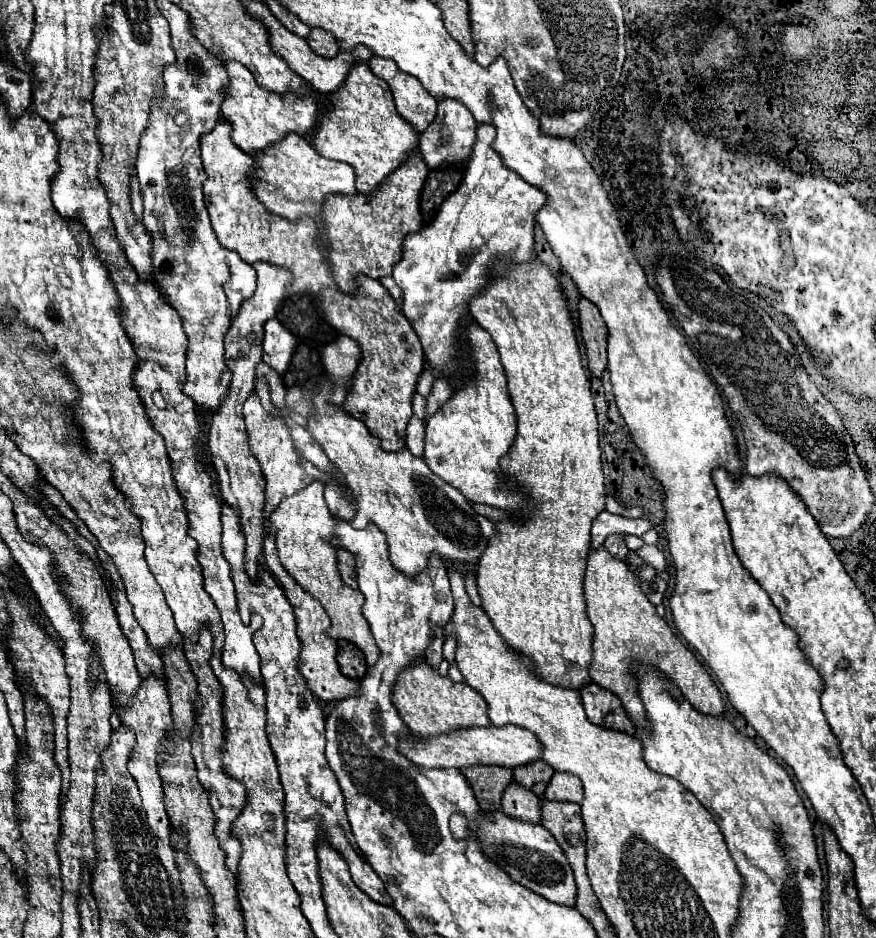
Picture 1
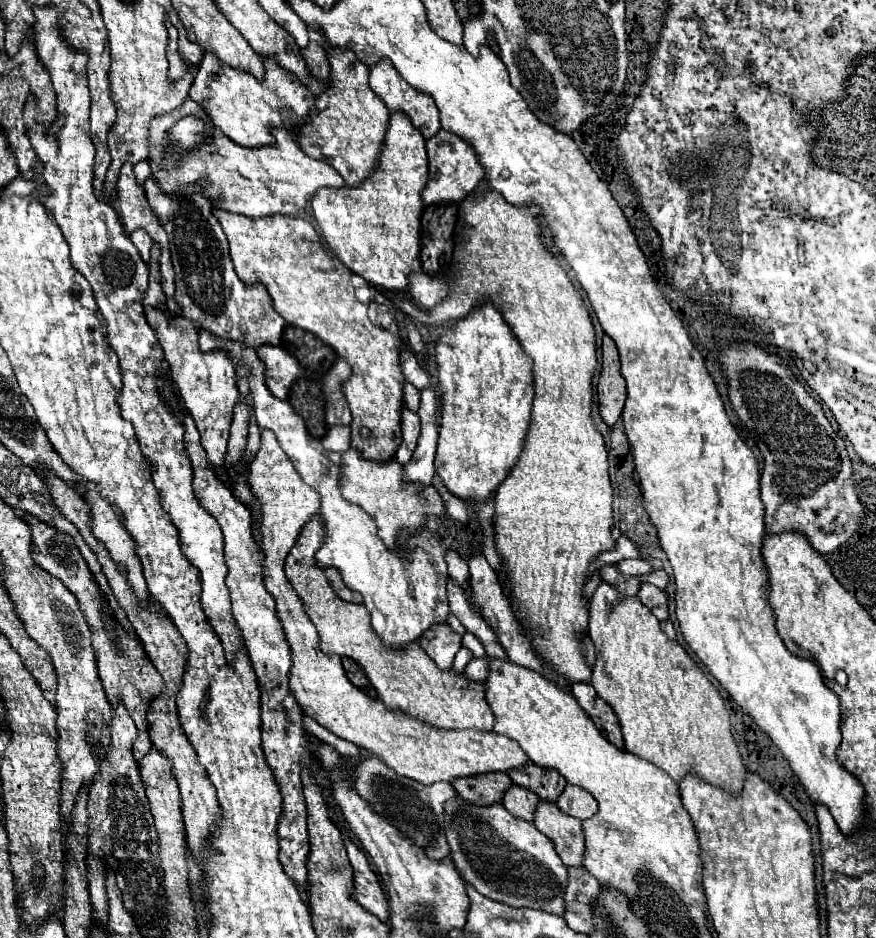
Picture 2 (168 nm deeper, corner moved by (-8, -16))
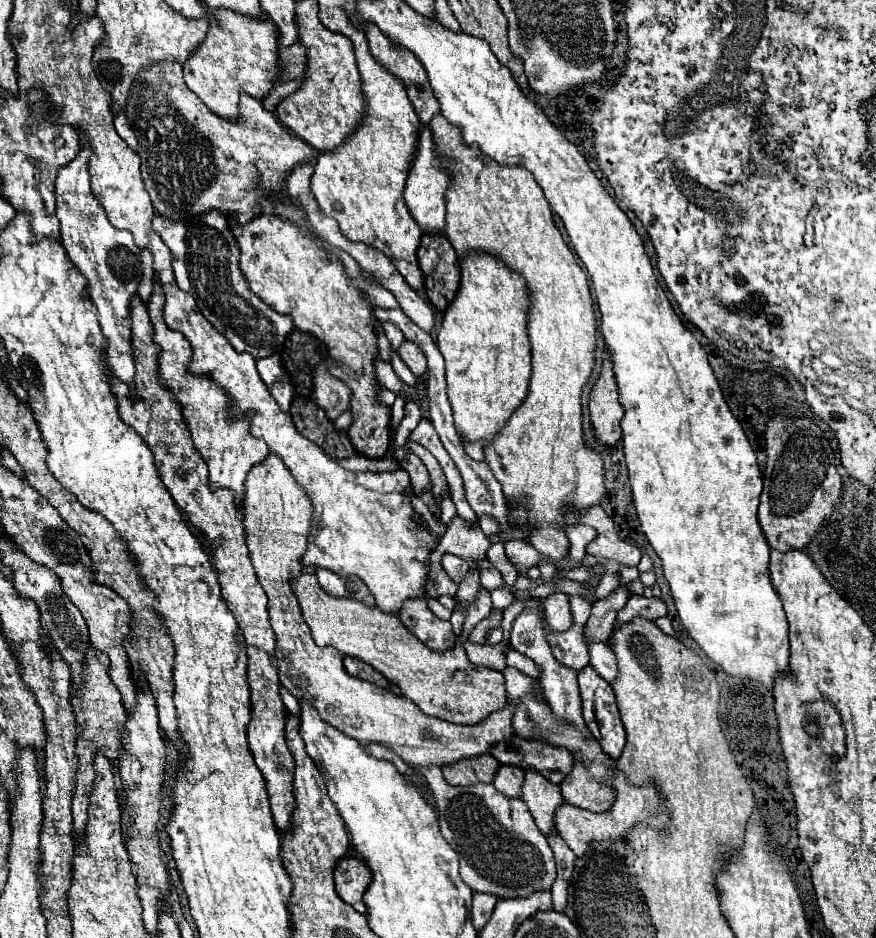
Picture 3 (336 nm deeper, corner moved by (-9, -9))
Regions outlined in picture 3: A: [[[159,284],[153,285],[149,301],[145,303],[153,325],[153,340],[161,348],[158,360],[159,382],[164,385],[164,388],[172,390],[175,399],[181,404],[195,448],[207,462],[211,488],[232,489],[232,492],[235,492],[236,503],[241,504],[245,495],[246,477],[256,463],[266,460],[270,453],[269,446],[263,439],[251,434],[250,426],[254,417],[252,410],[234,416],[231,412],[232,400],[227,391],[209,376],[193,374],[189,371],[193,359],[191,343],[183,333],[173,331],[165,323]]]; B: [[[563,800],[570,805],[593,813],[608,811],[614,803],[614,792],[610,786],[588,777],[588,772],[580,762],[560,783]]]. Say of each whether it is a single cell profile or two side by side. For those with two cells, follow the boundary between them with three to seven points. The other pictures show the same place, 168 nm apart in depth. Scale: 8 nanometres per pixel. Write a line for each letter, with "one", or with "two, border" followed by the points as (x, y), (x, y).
A: one
B: one

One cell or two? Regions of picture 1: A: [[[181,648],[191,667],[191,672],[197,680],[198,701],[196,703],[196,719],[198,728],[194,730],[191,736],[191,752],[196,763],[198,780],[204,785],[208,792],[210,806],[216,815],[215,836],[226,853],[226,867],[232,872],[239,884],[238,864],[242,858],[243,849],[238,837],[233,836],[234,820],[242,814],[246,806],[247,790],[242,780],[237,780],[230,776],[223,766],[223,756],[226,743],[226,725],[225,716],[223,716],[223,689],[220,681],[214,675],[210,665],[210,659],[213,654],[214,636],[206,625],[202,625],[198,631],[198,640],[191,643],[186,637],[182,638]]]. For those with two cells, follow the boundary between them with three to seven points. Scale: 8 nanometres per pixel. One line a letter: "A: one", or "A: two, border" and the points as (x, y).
A: one

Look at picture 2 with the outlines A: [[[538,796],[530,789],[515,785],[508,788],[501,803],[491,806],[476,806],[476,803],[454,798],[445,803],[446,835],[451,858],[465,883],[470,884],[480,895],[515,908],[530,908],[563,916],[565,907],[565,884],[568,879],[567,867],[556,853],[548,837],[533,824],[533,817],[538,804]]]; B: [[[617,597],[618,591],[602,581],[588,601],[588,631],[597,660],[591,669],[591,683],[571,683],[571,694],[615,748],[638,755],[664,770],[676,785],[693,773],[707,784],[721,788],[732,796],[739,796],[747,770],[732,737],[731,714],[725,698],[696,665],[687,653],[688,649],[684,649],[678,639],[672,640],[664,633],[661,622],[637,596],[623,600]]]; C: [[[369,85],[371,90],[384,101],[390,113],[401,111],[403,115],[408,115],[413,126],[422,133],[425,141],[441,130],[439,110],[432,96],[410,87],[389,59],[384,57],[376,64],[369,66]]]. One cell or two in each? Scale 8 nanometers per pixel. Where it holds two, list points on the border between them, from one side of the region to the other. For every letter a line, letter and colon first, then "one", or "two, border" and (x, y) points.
A: two, border (501, 802), (513, 815), (527, 821), (532, 821)
B: two, border (591, 683), (595, 691), (614, 712), (620, 726), (624, 749)
C: one

